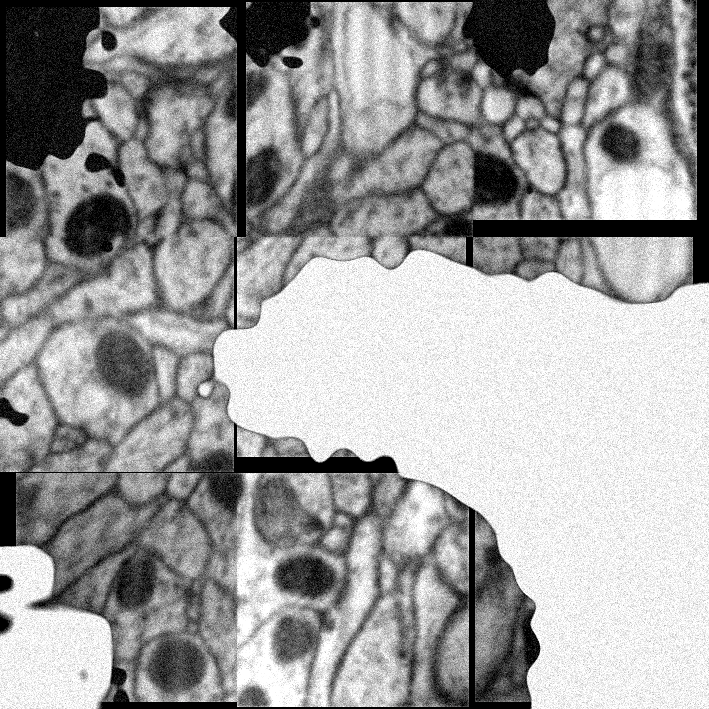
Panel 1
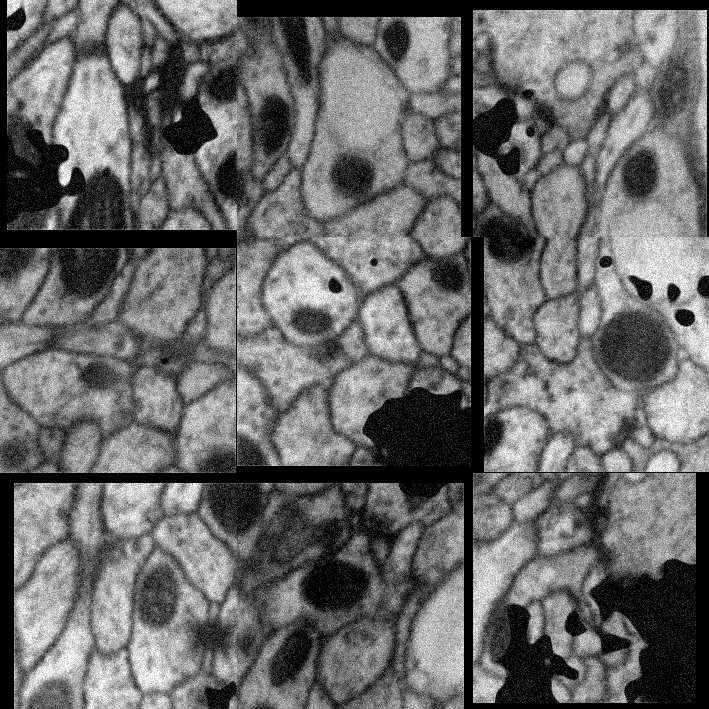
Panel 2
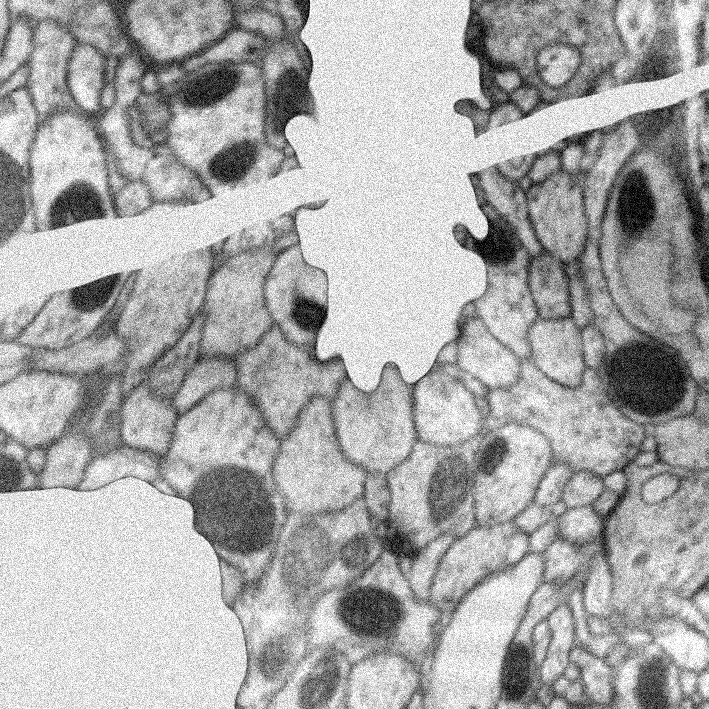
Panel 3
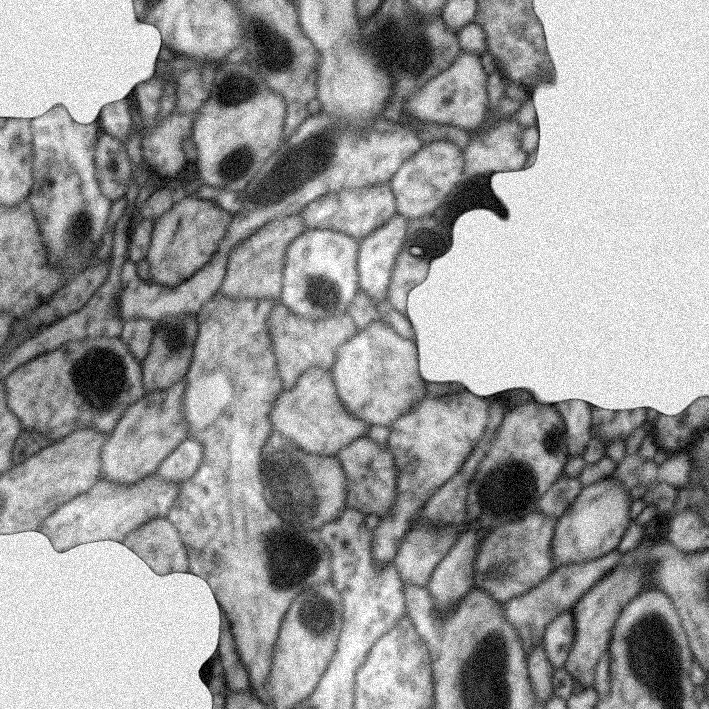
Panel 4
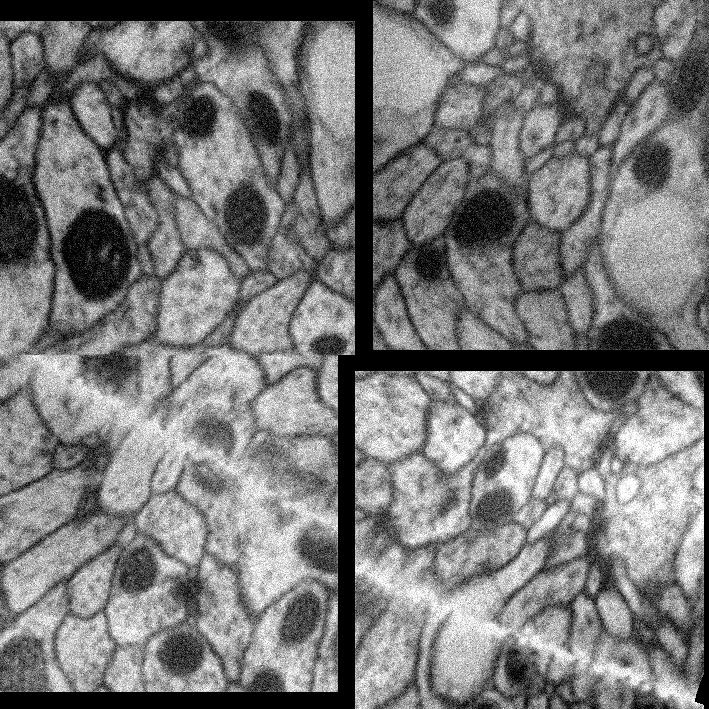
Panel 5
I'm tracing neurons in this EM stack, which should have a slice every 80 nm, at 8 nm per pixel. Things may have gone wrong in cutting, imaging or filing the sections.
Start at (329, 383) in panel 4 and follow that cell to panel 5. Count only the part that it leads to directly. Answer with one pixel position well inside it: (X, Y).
(286, 408)

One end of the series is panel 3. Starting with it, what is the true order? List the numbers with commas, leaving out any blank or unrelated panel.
3, 2, 5, 1, 4

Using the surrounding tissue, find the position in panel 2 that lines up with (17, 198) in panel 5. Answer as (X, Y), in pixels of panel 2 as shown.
(31, 155)

